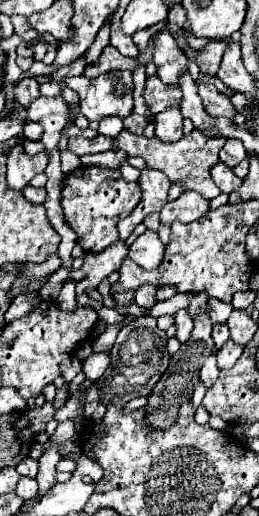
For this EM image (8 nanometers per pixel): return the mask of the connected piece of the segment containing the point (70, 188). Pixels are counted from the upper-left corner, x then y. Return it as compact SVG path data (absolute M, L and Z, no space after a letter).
M79 167L75 169L61 191L61 205L65 221L77 233L77 243L85 253L99 253L119 239L117 221L129 215L141 199L139 183L127 183L119 171L101 167Z

